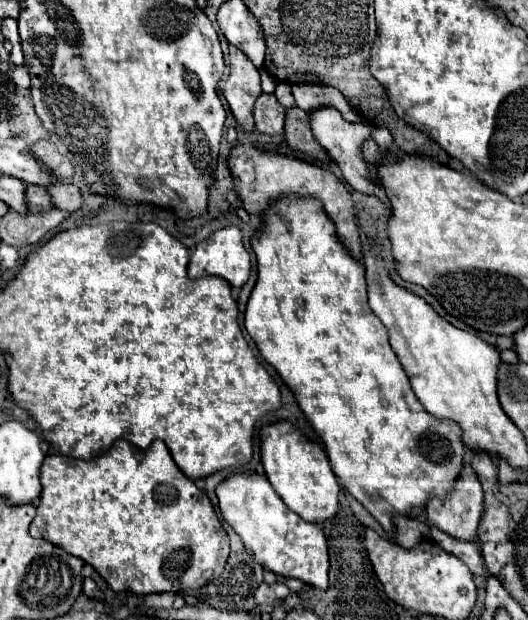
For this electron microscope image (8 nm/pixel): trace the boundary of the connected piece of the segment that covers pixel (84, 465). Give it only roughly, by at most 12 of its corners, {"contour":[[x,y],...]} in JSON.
{"contour":[[164,441],[44,459],[30,535],[114,591],[200,589],[228,535]]}

